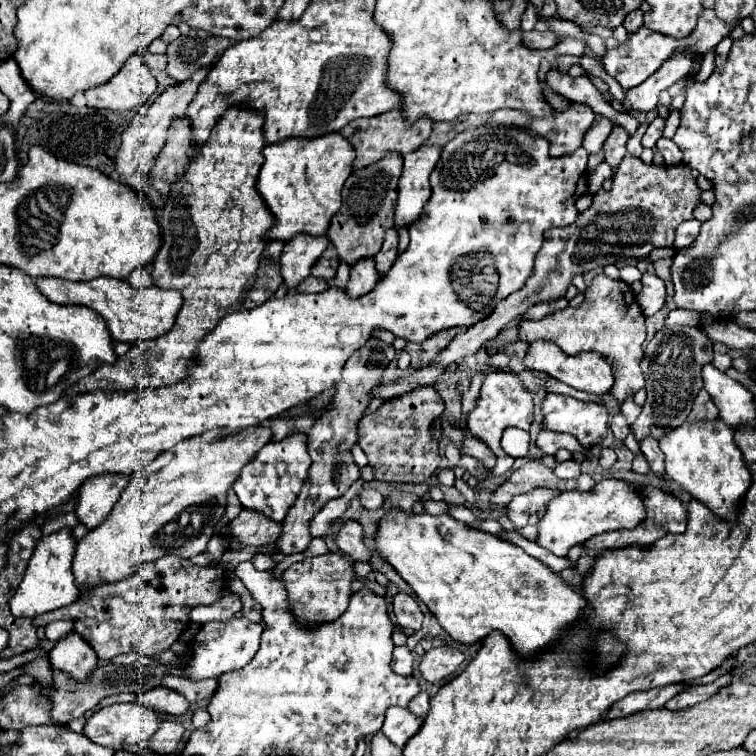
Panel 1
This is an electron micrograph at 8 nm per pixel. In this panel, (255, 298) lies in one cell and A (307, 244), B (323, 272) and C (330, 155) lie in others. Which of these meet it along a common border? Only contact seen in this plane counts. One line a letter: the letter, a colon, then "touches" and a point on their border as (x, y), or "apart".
A: touches (279, 264)
B: apart
C: touches (276, 240)

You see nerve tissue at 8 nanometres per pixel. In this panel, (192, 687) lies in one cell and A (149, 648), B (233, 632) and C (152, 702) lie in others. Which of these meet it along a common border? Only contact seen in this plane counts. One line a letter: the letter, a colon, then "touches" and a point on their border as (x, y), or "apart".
A: apart
B: touches (200, 679)
C: touches (177, 692)

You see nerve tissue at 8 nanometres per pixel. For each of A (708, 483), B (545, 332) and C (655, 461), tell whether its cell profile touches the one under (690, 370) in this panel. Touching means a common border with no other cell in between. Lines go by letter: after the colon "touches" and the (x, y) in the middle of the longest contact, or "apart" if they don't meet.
A: touches (672, 430)
B: touches (641, 368)
C: touches (650, 437)

